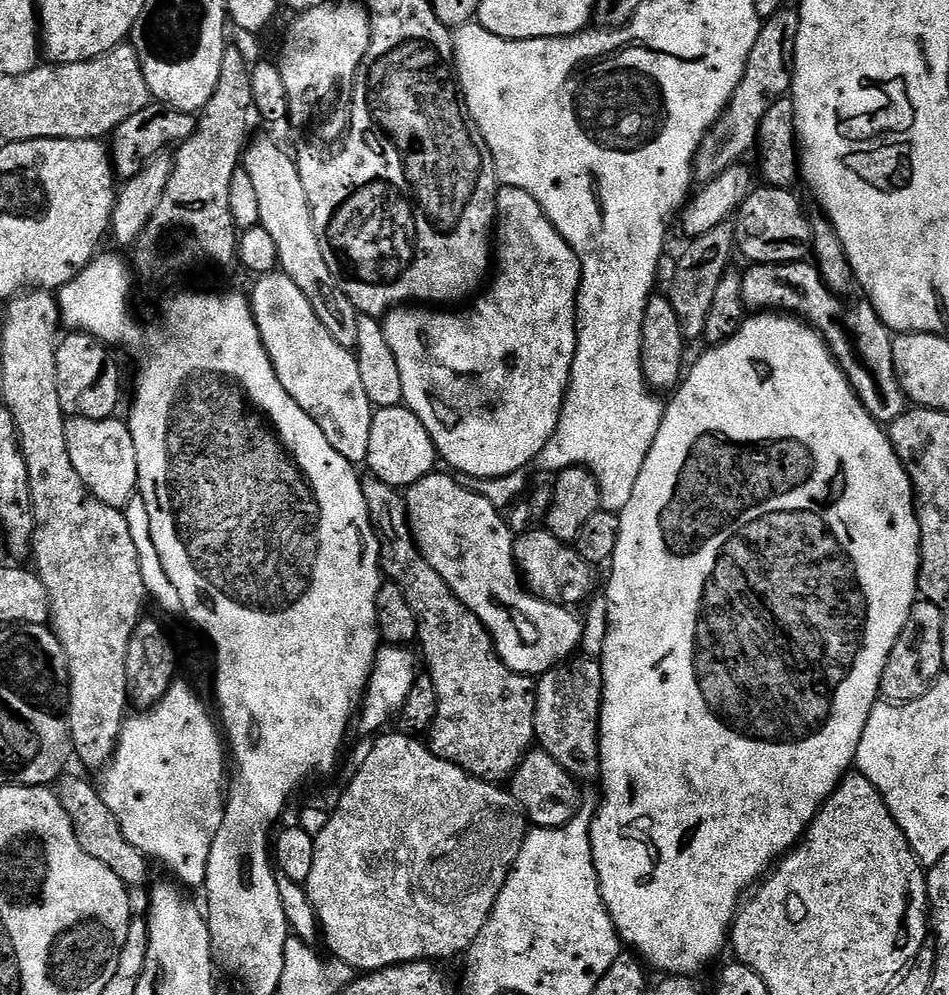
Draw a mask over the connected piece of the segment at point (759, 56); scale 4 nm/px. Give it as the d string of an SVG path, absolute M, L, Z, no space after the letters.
M792 6L784 8L761 23L758 42L754 42L754 50L750 50L744 77L738 82L730 102L724 108L724 113L712 123L711 130L704 135L700 149L696 151L696 159L692 161L692 170L697 181L707 182L718 178L722 170L741 163L745 159L743 156L756 148L762 118L766 118L775 100L789 95L799 25L799 11Z

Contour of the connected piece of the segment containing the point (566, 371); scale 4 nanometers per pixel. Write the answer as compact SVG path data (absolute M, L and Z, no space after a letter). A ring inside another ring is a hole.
M501 187L496 193L496 223L494 225L494 276L496 272L496 281L492 284L492 289L475 301L473 308L468 308L465 312L456 312L460 310L420 310L424 312L415 312L415 307L400 306L383 317L384 333L386 342L390 342L390 350L394 350L394 358L398 358L398 370L402 373L402 394L404 395L404 404L429 431L430 438L436 447L437 457L449 464L453 473L461 472L467 476L474 477L475 480L489 480L499 476L509 476L515 472L527 469L527 464L539 457L542 446L550 442L550 434L558 426L558 418L562 414L564 405L564 396L568 393L568 384L572 380L572 363L576 353L576 295L580 292L580 263L574 254L574 250L558 234L558 230L550 222L526 194L526 190L517 188Z

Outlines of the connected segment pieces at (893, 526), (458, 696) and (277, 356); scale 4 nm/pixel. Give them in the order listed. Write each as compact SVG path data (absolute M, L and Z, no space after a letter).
M752 314L740 325L738 334L734 338L730 338L724 344L709 347L707 351L708 353L693 368L691 365L687 369L682 383L671 397L673 400L667 401L664 417L658 426L658 434L650 446L650 454L646 454L646 462L642 462L642 470L634 482L634 492L630 494L630 502L626 502L623 512L619 513L618 546L610 561L612 573L608 576L608 596L606 595L608 633L606 634L606 646L602 653L604 701L600 707L598 785L600 784L601 790L604 791L604 797L602 795L599 797L596 814L592 817L592 857L598 874L602 902L614 922L616 935L627 947L629 944L633 948L629 949L649 969L657 968L658 971L664 972L660 974L689 978L695 977L695 972L702 971L723 948L726 948L730 940L732 921L742 903L742 897L777 863L778 858L791 852L800 843L804 837L804 831L808 829L813 818L819 814L829 794L836 789L837 784L855 765L858 742L862 742L862 730L866 730L866 722L880 696L882 670L886 670L886 662L906 626L906 618L910 618L910 610L918 599L920 583L920 527L908 472L902 466L898 454L894 454L892 444L888 441L887 431L862 406L846 374L836 363L832 351L825 344L823 336L811 324L788 314Z
M375 478L365 479L363 486L366 510L380 547L381 573L404 591L406 602L410 602L414 610L416 621L420 623L419 651L422 653L423 663L424 660L428 663L426 672L434 682L434 690L438 690L438 714L426 733L428 748L438 758L458 766L470 776L489 782L507 781L536 739L536 680L506 666L506 662L497 654L495 642L484 628L483 622L462 604L420 553L408 524L407 502L401 489L392 488Z
M277 270L255 282L250 291L252 313L282 386L314 418L338 454L357 466L365 463L374 409L363 389L353 349L342 346L322 326L312 299L289 276Z

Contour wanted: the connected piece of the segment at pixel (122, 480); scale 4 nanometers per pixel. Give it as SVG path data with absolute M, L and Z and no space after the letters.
M90 418L65 419L66 450L70 450L70 462L78 470L78 478L90 490L94 498L123 510L133 496L137 495L140 479L138 478L138 454L134 454L134 438L123 419L91 420Z

